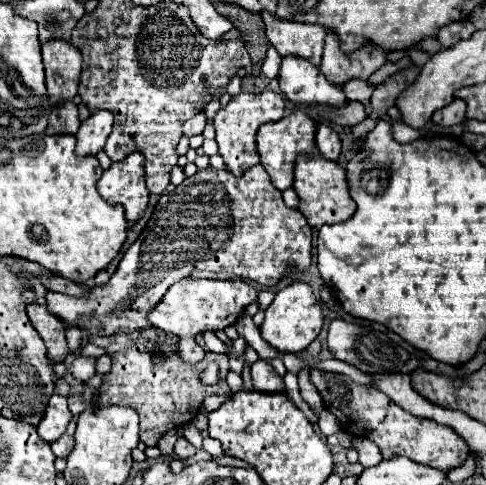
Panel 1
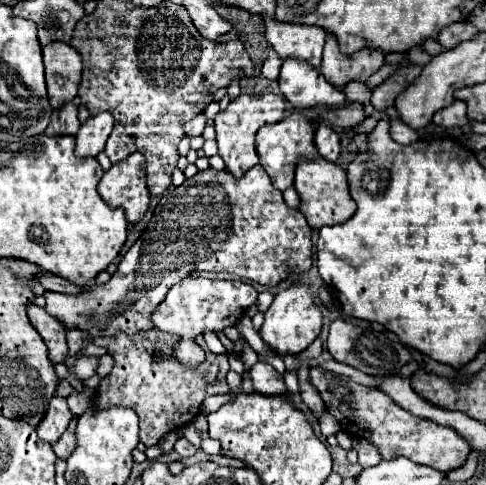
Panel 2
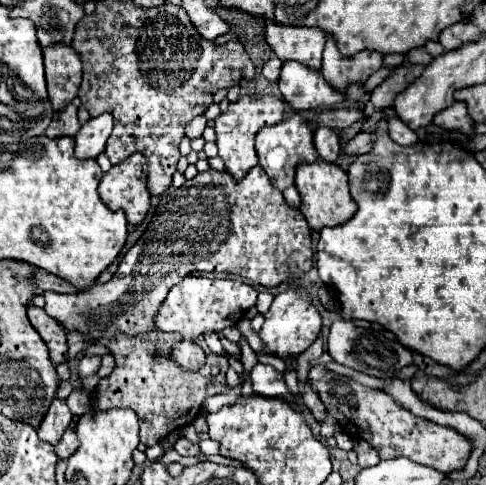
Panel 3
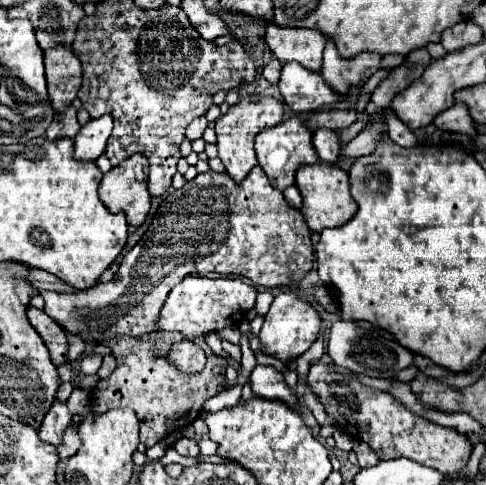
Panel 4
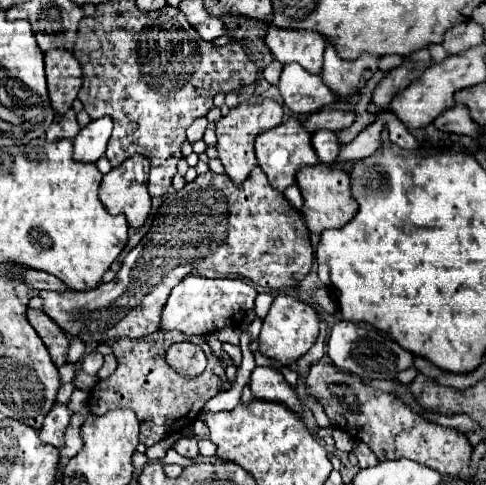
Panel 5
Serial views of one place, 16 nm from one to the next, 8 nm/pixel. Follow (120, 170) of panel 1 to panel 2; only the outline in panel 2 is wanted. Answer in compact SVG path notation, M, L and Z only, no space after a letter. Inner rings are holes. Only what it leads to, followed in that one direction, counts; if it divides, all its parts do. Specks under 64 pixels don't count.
M134 152L120 164L112 164L100 178L98 192L110 206L122 206L128 222L138 222L150 202L144 180L144 156Z

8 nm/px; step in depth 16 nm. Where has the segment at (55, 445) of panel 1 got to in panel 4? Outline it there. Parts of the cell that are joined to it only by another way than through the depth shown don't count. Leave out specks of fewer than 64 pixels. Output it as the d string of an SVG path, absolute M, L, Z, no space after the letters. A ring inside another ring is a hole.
M82 416L72 418L72 426L66 430L66 434L62 438L62 444L56 446L56 452L58 452L60 460L68 460L80 448L80 438L78 438L78 432L76 432L76 426L78 426L80 420L82 420Z

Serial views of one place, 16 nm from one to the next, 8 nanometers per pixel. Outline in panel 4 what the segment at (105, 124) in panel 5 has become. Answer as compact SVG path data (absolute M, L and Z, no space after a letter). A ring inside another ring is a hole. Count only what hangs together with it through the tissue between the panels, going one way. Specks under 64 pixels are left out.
M104 114L100 118L92 118L82 132L74 138L74 156L78 160L96 160L104 148L106 140L112 132L112 116Z

